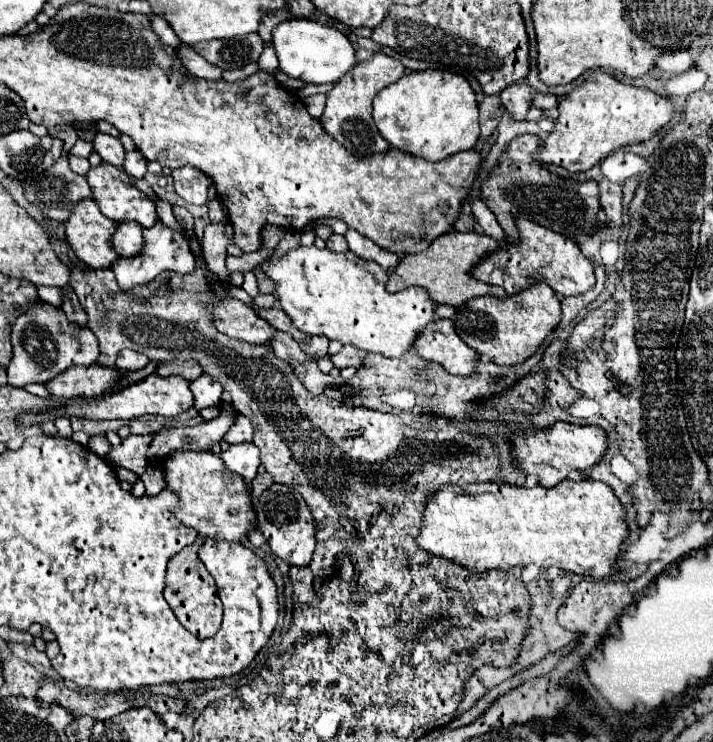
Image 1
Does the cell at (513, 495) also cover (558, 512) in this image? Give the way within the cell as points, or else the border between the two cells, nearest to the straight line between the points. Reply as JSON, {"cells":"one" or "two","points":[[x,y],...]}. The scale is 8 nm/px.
{"cells":"one","points":[[549,511]]}

